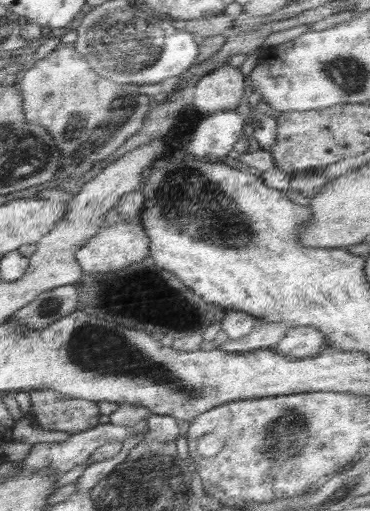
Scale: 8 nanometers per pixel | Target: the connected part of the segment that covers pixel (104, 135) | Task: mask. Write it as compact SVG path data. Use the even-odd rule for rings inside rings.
M68 29L68 32L61 33L61 38L57 47L46 57L36 61L30 69L21 71L16 79L16 86L21 87L22 107L24 107L26 121L48 129L58 145L61 158L58 173L60 176L65 176L64 178L76 180L77 177L81 177L94 165L114 153L117 148L131 141L143 127L144 118L152 110L152 106L150 106L150 98L138 92L138 85L116 83L99 75L76 51L74 47L74 42L77 40L76 30ZM124 106L133 108L136 114L120 112L121 107L124 108Z

